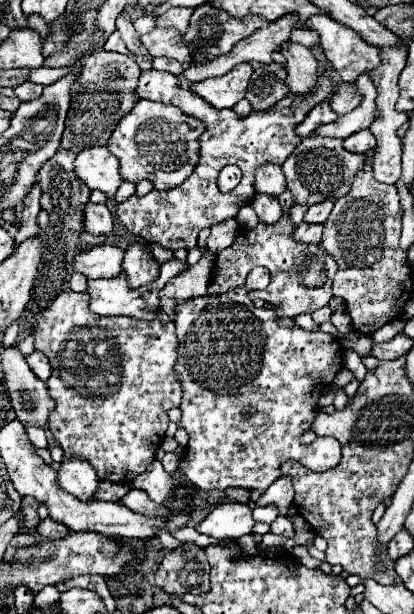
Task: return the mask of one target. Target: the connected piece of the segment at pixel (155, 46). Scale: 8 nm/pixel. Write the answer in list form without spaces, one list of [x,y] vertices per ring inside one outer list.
[[[153,28],[149,34],[141,36],[143,46],[149,50],[149,54],[155,56],[167,56],[175,58],[181,64],[191,62],[187,46],[181,42],[181,34],[173,28]]]

